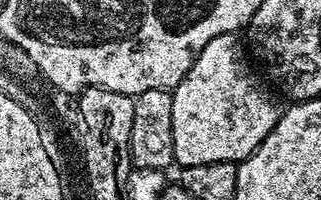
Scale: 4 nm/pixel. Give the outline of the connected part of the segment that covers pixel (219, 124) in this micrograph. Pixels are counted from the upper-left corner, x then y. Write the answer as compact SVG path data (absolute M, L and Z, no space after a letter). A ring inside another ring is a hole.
M240 34L216 35L191 65L183 81L172 88L173 132L178 168L208 163L237 163L245 159L271 133L279 107L269 100L255 72L245 60L247 47Z

